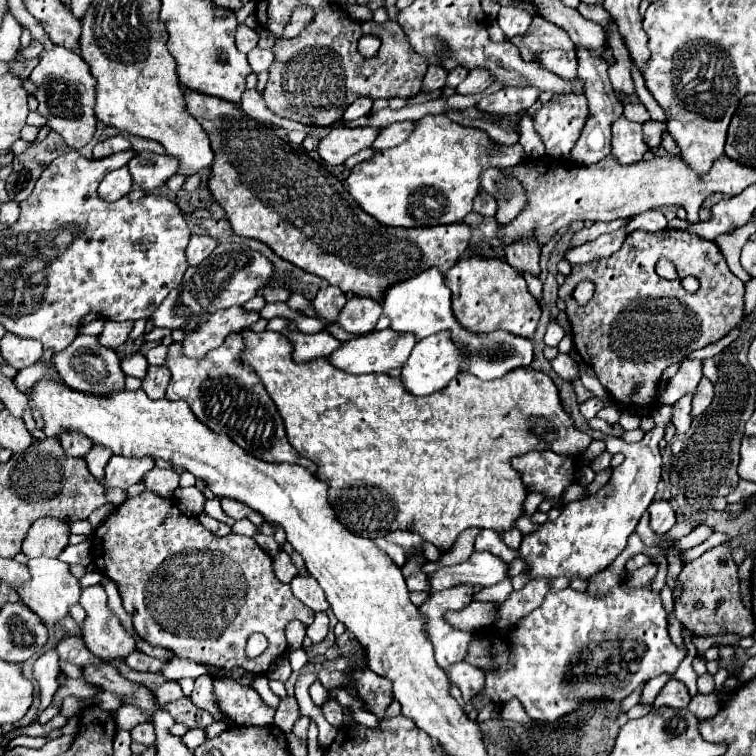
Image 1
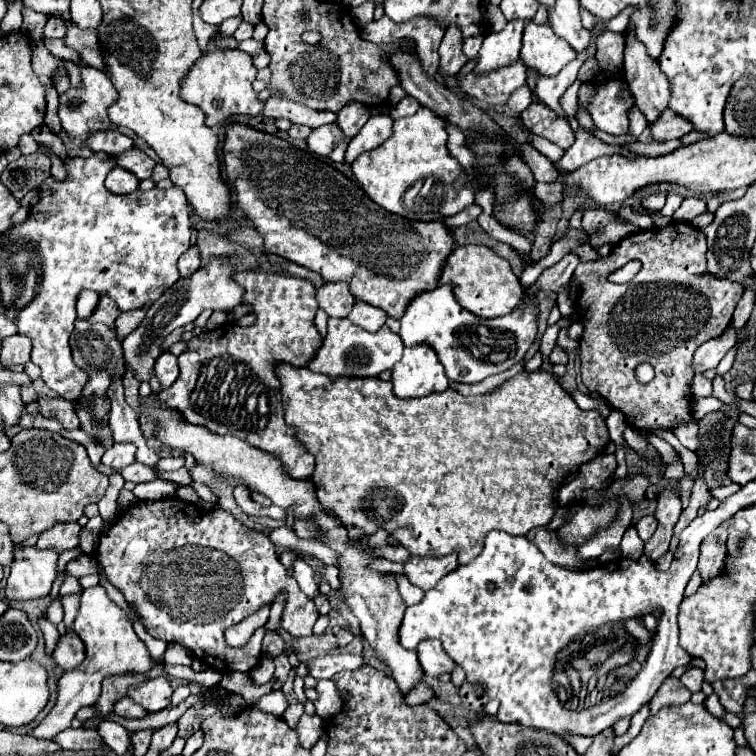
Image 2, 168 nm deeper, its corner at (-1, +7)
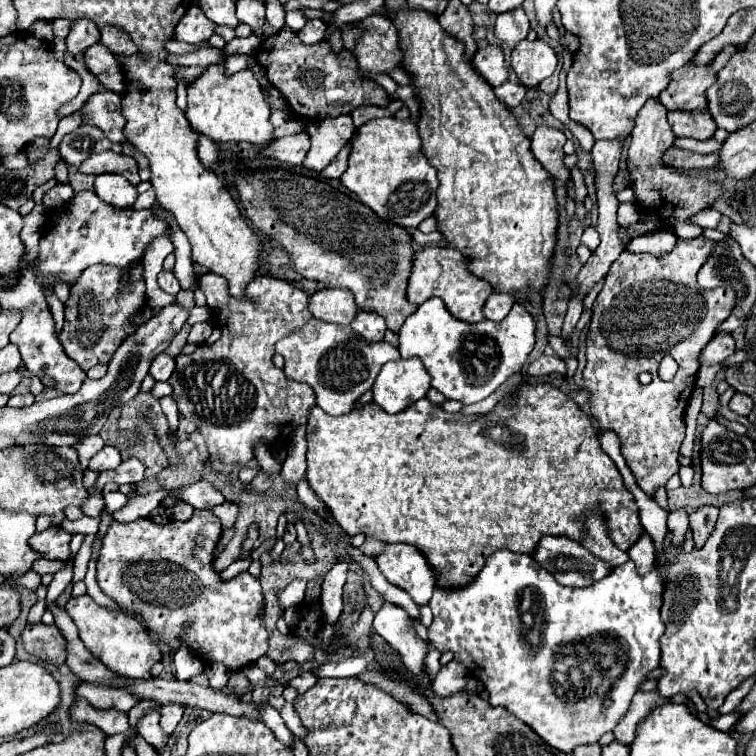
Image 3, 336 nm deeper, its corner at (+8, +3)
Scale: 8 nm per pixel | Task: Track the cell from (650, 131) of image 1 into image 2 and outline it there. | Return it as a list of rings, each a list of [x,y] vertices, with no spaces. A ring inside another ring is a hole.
[[[668,109],[654,125],[650,125],[650,131],[656,141],[670,141],[688,135],[690,131],[694,131],[694,125],[680,115],[672,115],[672,111]]]

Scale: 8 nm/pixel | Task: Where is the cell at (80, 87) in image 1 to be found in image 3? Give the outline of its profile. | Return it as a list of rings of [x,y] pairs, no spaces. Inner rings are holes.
[[[99,91],[89,97],[89,101],[77,111],[83,123],[91,123],[99,127],[107,139],[111,141],[125,141],[123,125],[125,119],[121,115],[121,97],[113,91]]]

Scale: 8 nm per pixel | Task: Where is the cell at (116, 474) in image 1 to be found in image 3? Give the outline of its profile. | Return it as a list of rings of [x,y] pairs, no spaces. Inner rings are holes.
[[[105,445],[97,455],[94,455],[89,461],[89,468],[94,471],[107,471],[107,469],[117,469],[121,463],[121,455],[117,447]]]

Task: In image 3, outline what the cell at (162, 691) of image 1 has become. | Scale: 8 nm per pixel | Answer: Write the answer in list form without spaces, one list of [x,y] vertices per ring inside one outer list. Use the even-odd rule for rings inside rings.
[[[153,707],[153,709],[145,711],[143,717],[139,717],[139,721],[137,721],[137,731],[139,731],[139,735],[141,735],[147,743],[151,743],[155,749],[161,749],[161,747],[167,743],[163,731],[161,731],[161,727],[159,727],[159,719],[161,719],[161,707]]]

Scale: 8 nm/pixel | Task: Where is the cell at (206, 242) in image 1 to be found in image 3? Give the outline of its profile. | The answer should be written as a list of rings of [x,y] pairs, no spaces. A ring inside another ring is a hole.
[[[161,271],[159,273],[159,287],[165,291],[165,293],[171,293],[171,295],[177,295],[179,293],[179,281],[175,277],[173,271]]]

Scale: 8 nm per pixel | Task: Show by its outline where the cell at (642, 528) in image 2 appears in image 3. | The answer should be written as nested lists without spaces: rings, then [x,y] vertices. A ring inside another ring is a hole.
[[[647,531],[641,533],[639,541],[635,541],[635,545],[627,553],[641,575],[655,569],[655,547],[653,547],[653,539],[649,537]]]

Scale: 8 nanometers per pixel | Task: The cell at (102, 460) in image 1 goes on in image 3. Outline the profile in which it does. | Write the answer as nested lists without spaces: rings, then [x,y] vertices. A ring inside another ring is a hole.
[[[93,265],[83,271],[83,275],[71,285],[71,299],[65,305],[65,325],[61,329],[59,341],[75,363],[81,369],[91,369],[101,363],[109,363],[115,349],[121,341],[135,331],[127,319],[141,311],[145,305],[145,281],[143,281],[143,265],[135,265],[131,269],[131,287],[119,287],[119,269],[109,265]]]

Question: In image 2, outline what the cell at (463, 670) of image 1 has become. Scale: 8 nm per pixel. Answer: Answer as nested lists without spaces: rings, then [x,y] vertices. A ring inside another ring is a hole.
[[[438,639],[420,641],[416,647],[416,655],[418,655],[424,675],[438,677],[442,673],[452,673],[452,669],[454,669],[452,659],[448,659],[448,655],[444,655],[442,643]]]

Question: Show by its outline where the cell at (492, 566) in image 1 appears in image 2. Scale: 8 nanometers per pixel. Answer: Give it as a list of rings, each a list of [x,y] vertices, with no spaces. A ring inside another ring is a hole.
[[[448,553],[444,557],[410,555],[410,559],[402,567],[412,585],[420,587],[422,591],[430,591],[444,575],[458,567],[458,559],[456,553]]]

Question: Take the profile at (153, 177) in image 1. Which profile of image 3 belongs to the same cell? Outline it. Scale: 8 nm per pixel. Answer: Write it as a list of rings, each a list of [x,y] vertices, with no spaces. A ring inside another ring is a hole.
[[[97,153],[89,159],[85,159],[79,165],[81,173],[93,173],[93,175],[101,175],[101,173],[119,173],[123,177],[127,177],[133,185],[137,185],[139,179],[139,165],[133,157],[123,155],[123,153]]]

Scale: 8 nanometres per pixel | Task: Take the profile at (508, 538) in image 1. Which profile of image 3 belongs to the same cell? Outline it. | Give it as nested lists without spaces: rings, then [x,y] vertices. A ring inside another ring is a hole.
[[[545,535],[539,541],[539,547],[535,549],[535,559],[539,565],[543,565],[547,571],[551,571],[553,577],[561,585],[569,585],[569,587],[587,587],[587,585],[603,579],[607,575],[607,571],[611,571],[609,563],[591,555],[577,541],[573,541],[569,537],[561,537],[561,535]]]

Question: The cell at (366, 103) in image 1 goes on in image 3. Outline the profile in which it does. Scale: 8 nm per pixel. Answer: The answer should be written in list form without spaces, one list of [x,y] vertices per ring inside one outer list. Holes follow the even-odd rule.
[[[339,115],[309,123],[307,133],[311,137],[311,151],[303,159],[303,167],[321,173],[331,163],[331,159],[335,159],[335,155],[345,147],[345,143],[351,141],[355,125],[351,115]]]

